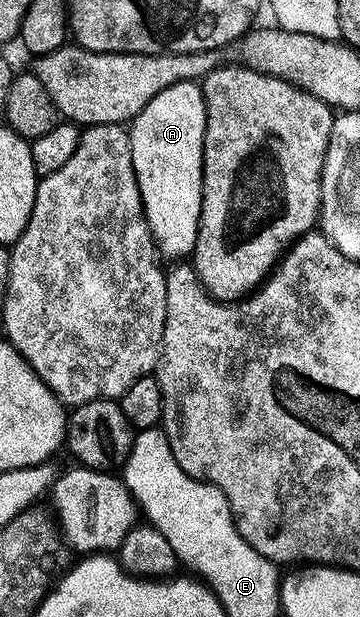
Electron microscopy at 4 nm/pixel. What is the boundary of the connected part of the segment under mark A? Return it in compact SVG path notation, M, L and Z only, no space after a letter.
M182 80L162 89L129 124L133 170L143 199L143 213L151 236L155 239L158 255L163 258L187 258L195 251L203 197L203 139L206 117L207 107L202 87L194 80Z

